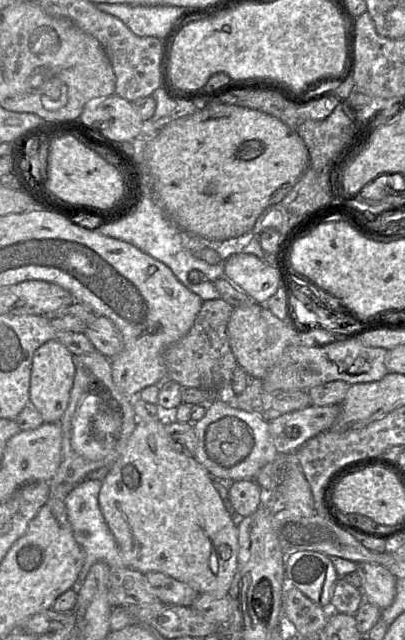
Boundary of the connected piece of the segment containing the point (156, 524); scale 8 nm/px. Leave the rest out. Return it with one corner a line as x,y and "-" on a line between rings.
167,419
137,423
123,452
110,466
109,473
102,481
102,486
98,494
99,507
117,542
126,567
138,570
144,574
148,572
161,572
189,585
199,594
209,593
216,598
222,598
228,595
237,570
239,544
236,518
225,508
219,493
213,485
213,477
208,470
194,456
184,454
175,449
173,442
167,434
166,423

